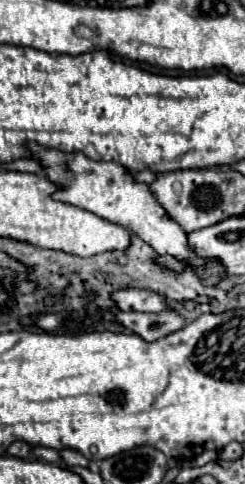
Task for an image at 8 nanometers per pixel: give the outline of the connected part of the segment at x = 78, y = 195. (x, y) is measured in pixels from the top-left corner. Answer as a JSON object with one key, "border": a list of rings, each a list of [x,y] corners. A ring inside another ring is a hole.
{"border":[[[27,143],[27,145],[33,149],[35,157],[41,161],[43,173],[51,181],[55,181],[57,185],[63,187],[61,191],[57,191],[53,195],[57,201],[75,205],[75,207],[91,211],[91,213],[95,213],[95,215],[99,215],[99,217],[103,217],[107,221],[125,225],[127,229],[137,233],[143,241],[147,241],[157,253],[169,253],[169,255],[175,255],[179,259],[189,261],[191,269],[207,285],[215,285],[215,283],[219,283],[221,277],[225,277],[225,271],[223,271],[221,263],[211,261],[211,259],[199,259],[199,257],[195,257],[187,249],[187,235],[185,235],[185,231],[155,201],[153,193],[149,191],[149,187],[143,185],[143,183],[135,183],[133,175],[129,175],[119,163],[99,163],[99,161],[87,159],[85,155],[79,155],[79,153],[65,155],[61,151],[43,149],[39,145],[31,145],[31,143]]]}

